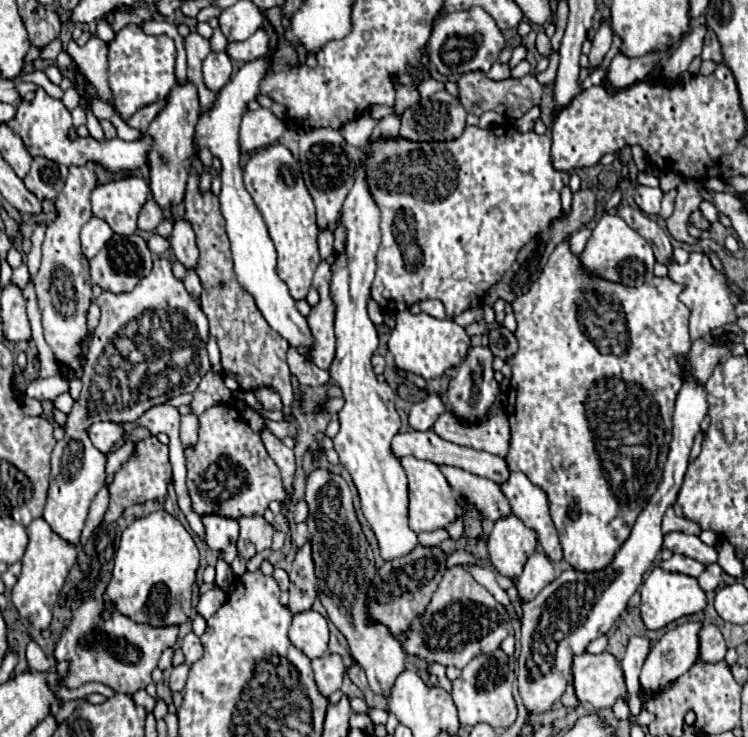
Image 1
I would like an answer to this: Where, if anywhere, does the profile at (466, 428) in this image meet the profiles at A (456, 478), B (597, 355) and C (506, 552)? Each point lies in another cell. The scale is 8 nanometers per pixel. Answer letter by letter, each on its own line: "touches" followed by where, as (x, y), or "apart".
A: apart
B: touches (509, 431)
C: apart

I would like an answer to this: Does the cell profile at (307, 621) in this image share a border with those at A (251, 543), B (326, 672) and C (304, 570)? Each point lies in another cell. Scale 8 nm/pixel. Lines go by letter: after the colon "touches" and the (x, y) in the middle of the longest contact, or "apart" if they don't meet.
A: apart
B: touches (319, 657)
C: touches (302, 612)

